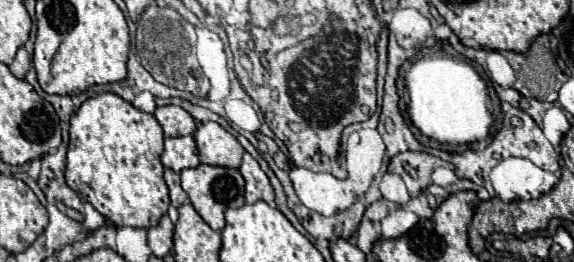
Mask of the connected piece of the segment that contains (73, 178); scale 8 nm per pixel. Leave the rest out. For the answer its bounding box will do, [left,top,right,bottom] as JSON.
[66,92,170,228]

